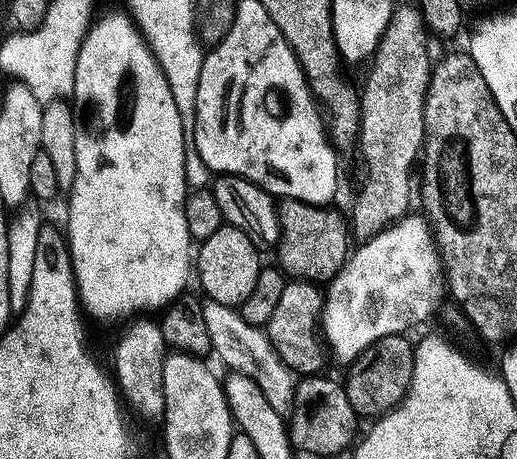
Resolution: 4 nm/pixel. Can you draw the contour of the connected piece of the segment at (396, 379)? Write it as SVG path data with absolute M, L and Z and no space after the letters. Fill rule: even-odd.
M390 336L384 339L379 348L367 350L360 359L351 363L348 374L348 382L346 381L346 389L350 404L353 405L354 412L359 414L361 419L379 420L385 414L392 413L398 406L404 405L404 400L410 394L412 388L412 381L414 380L414 372L416 371L416 351L413 343L408 343L409 339L404 336Z

